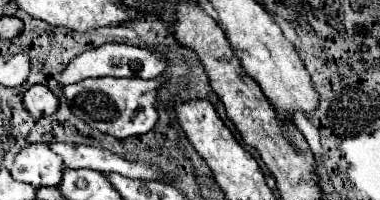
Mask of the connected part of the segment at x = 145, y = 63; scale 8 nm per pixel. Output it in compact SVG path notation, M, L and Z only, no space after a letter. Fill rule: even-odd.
M107 43L99 49L85 51L79 57L71 59L71 63L65 67L65 71L59 73L57 83L61 87L65 87L69 83L77 83L77 81L83 81L87 77L143 77L143 79L155 79L155 77L161 75L163 69L165 69L165 59L161 59L155 53L149 53L147 49L125 45L125 43Z

